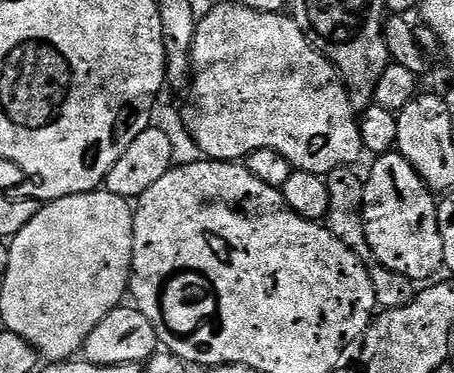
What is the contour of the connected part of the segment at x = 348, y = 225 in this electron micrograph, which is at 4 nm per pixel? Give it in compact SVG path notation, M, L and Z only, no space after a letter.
M355 166L339 167L330 172L326 177L328 188L330 189L330 209L326 226L342 245L349 247L354 254L364 262L364 267L370 273L370 281L374 285L374 297L376 298L377 308L389 311L398 309L402 305L410 305L414 301L418 290L417 284L407 279L402 273L396 273L388 269L386 265L379 261L378 257L371 251L367 244L366 229L363 223L363 189L365 180L362 175L356 172Z

